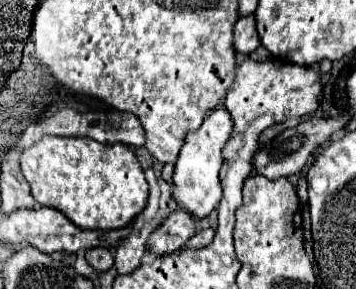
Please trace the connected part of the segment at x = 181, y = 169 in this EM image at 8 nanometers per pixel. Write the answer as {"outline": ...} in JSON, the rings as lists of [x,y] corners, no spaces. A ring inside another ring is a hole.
{"outline":[[[216,107],[202,123],[198,131],[190,131],[186,135],[186,143],[180,151],[180,157],[176,161],[174,169],[174,185],[176,185],[176,201],[178,207],[190,211],[196,219],[202,219],[210,215],[210,211],[218,205],[222,199],[222,183],[220,183],[220,167],[224,163],[222,151],[232,137],[234,131],[234,121],[228,115],[224,107]]]}

